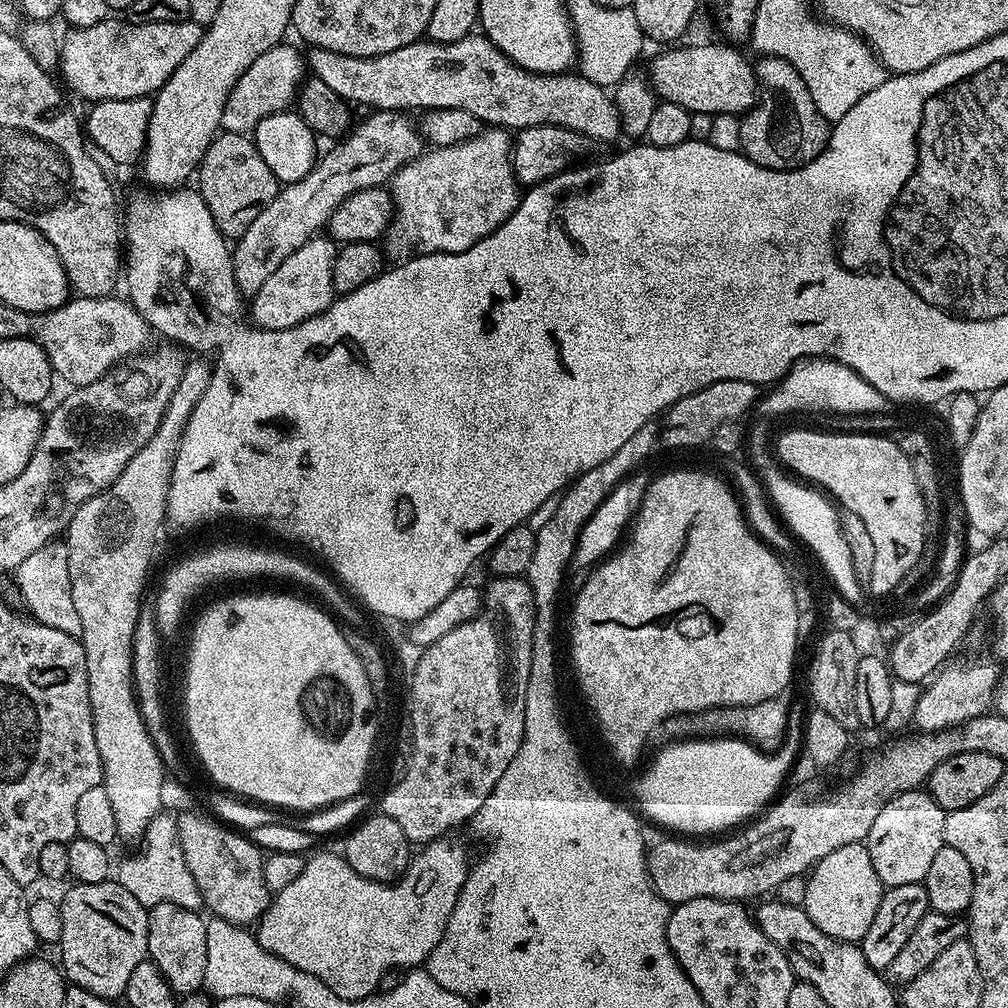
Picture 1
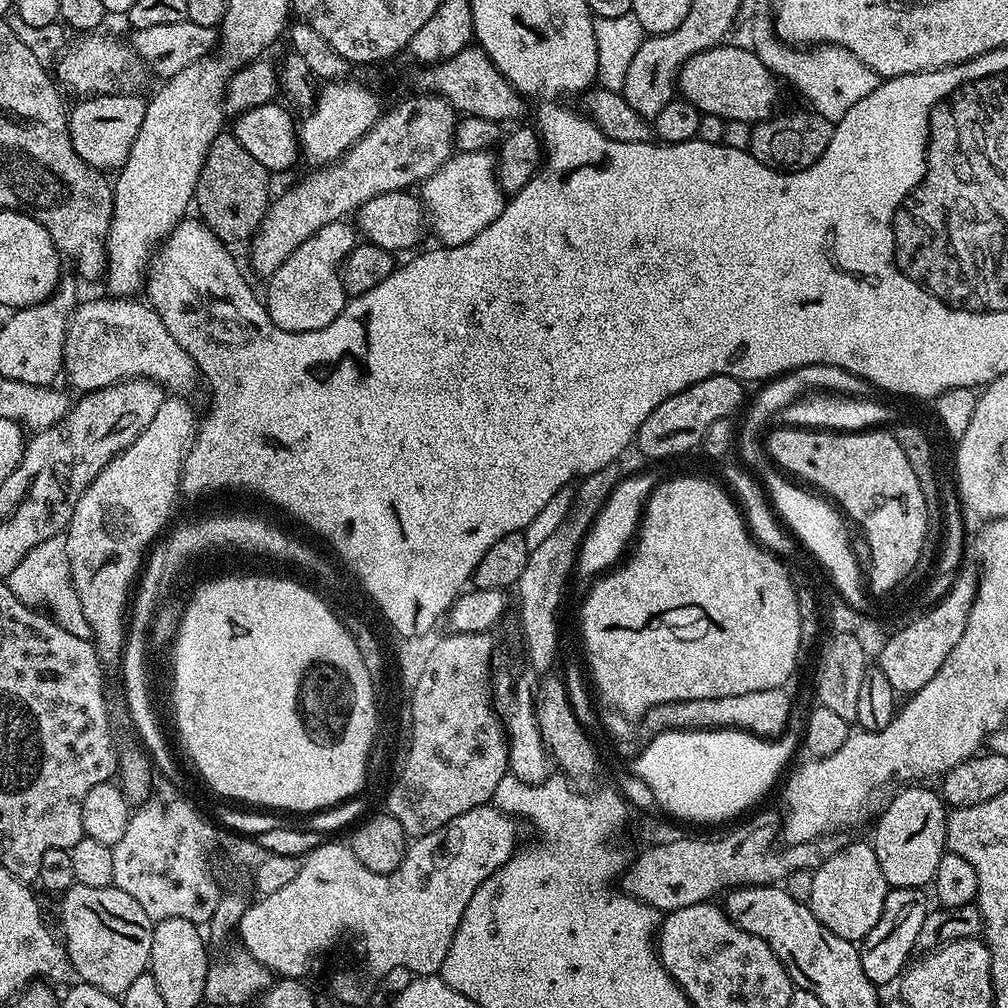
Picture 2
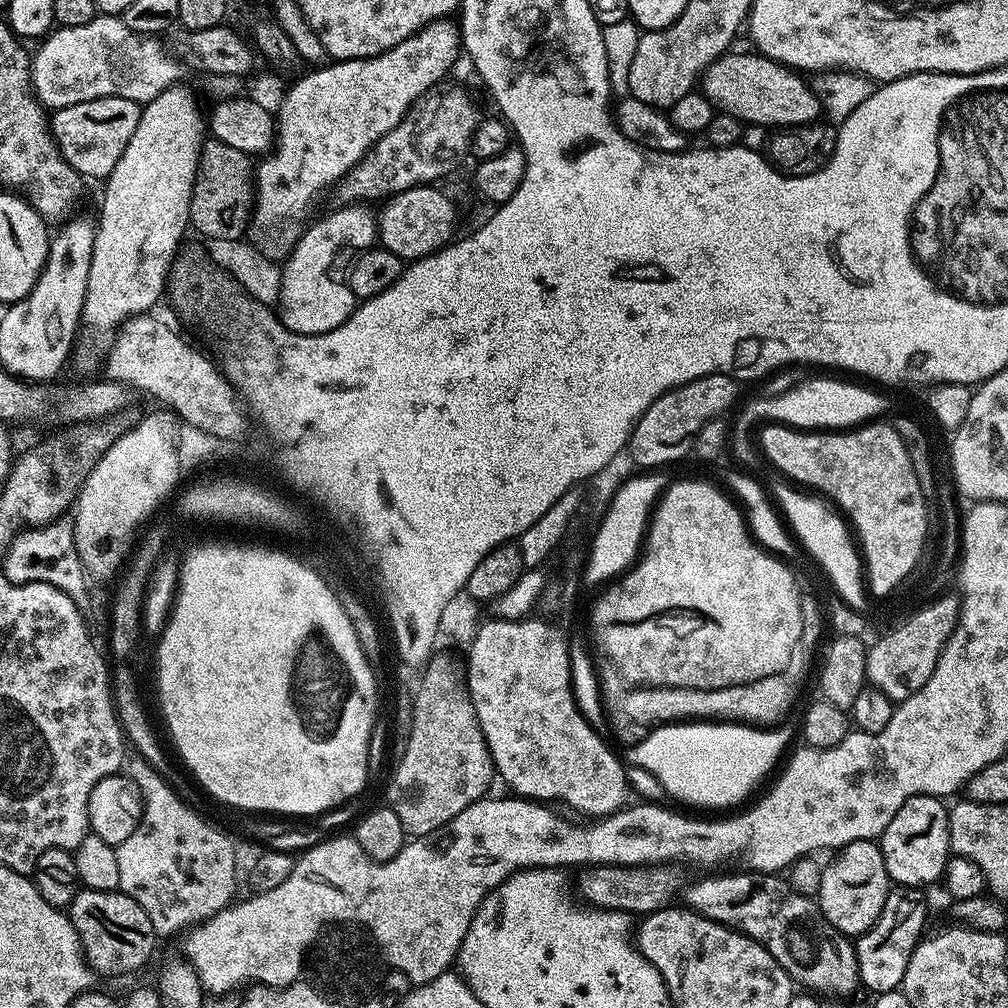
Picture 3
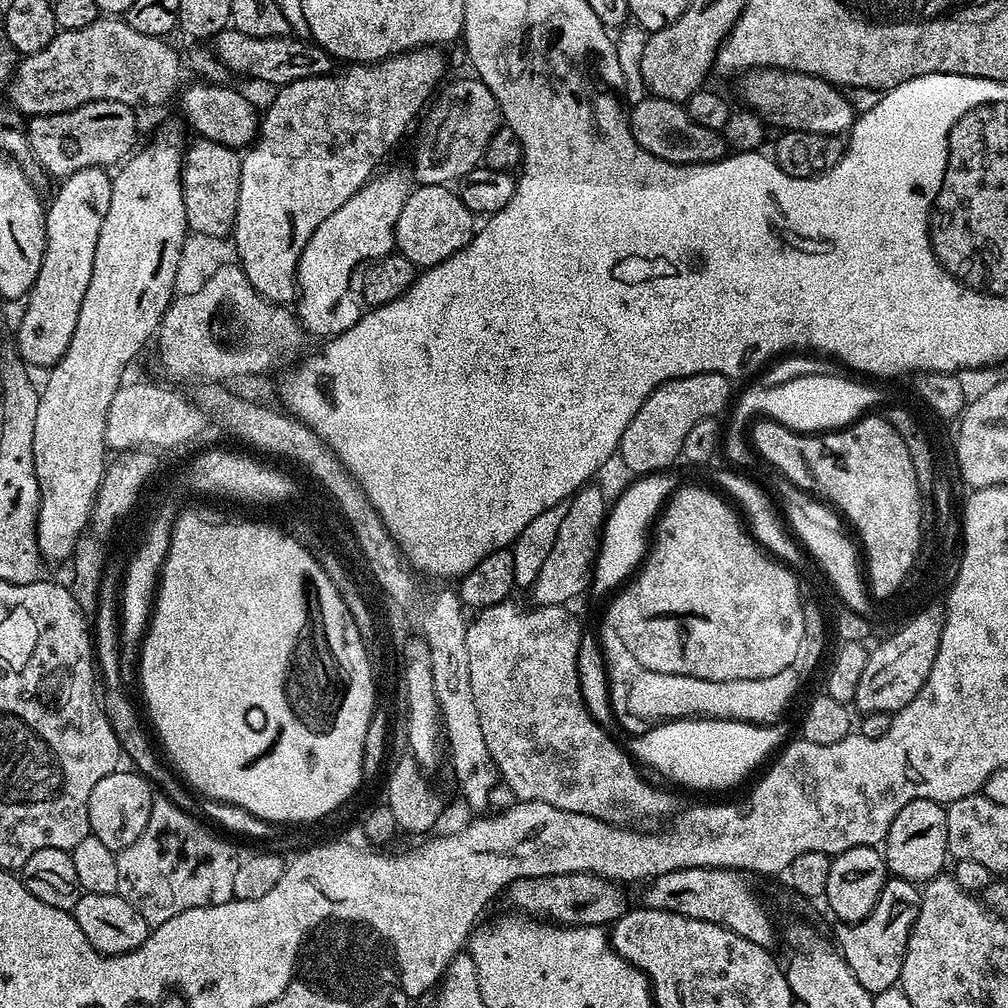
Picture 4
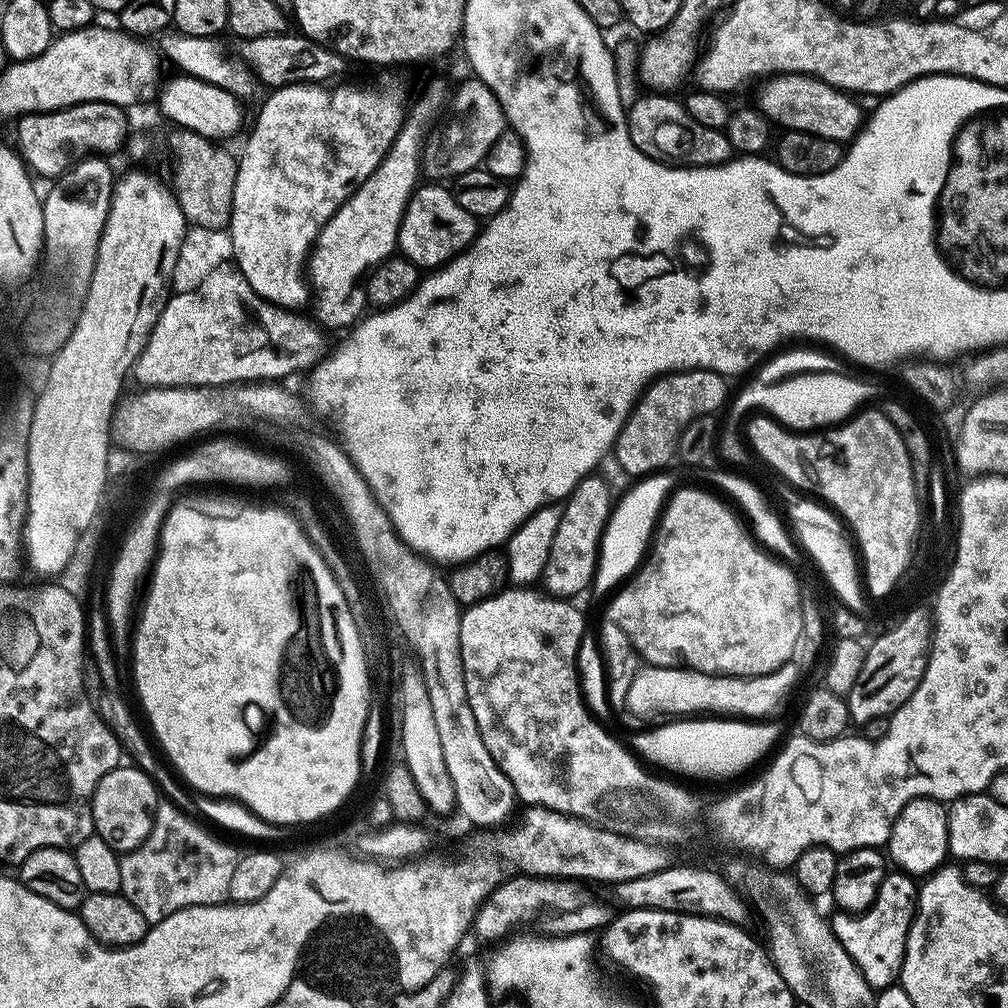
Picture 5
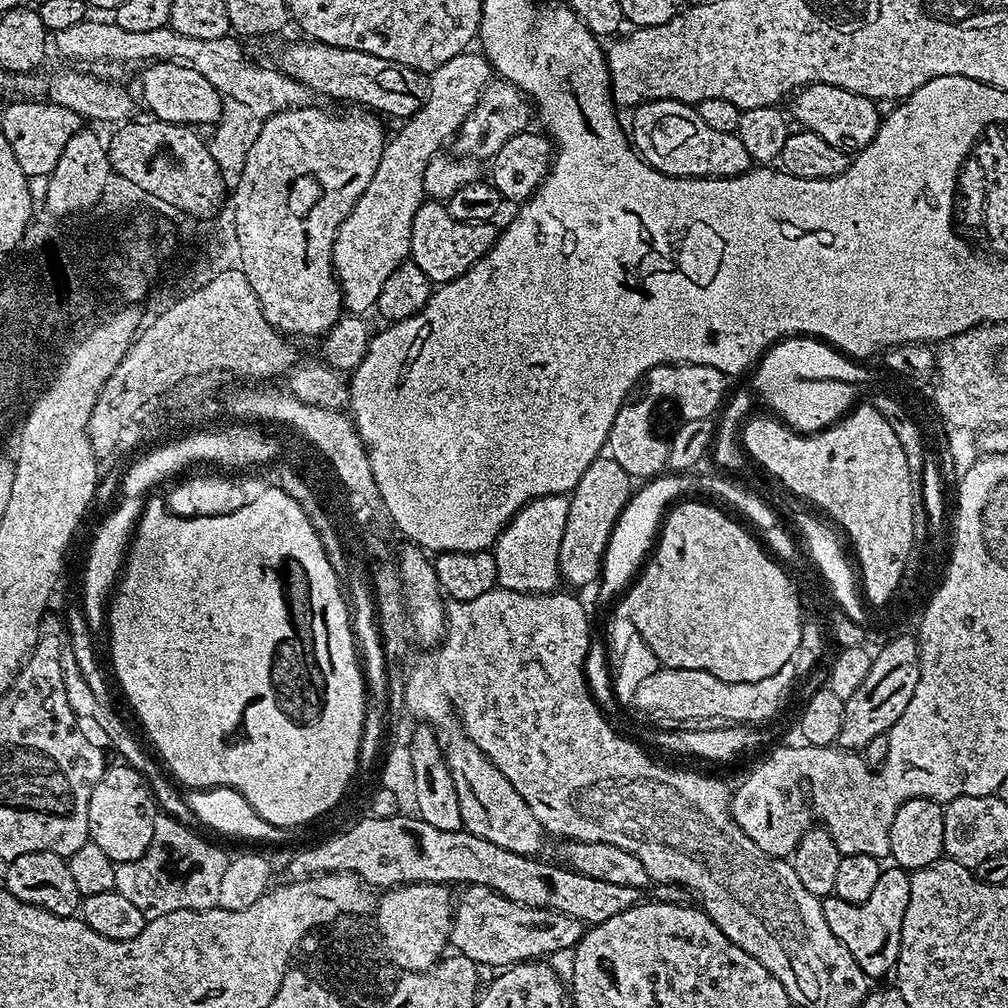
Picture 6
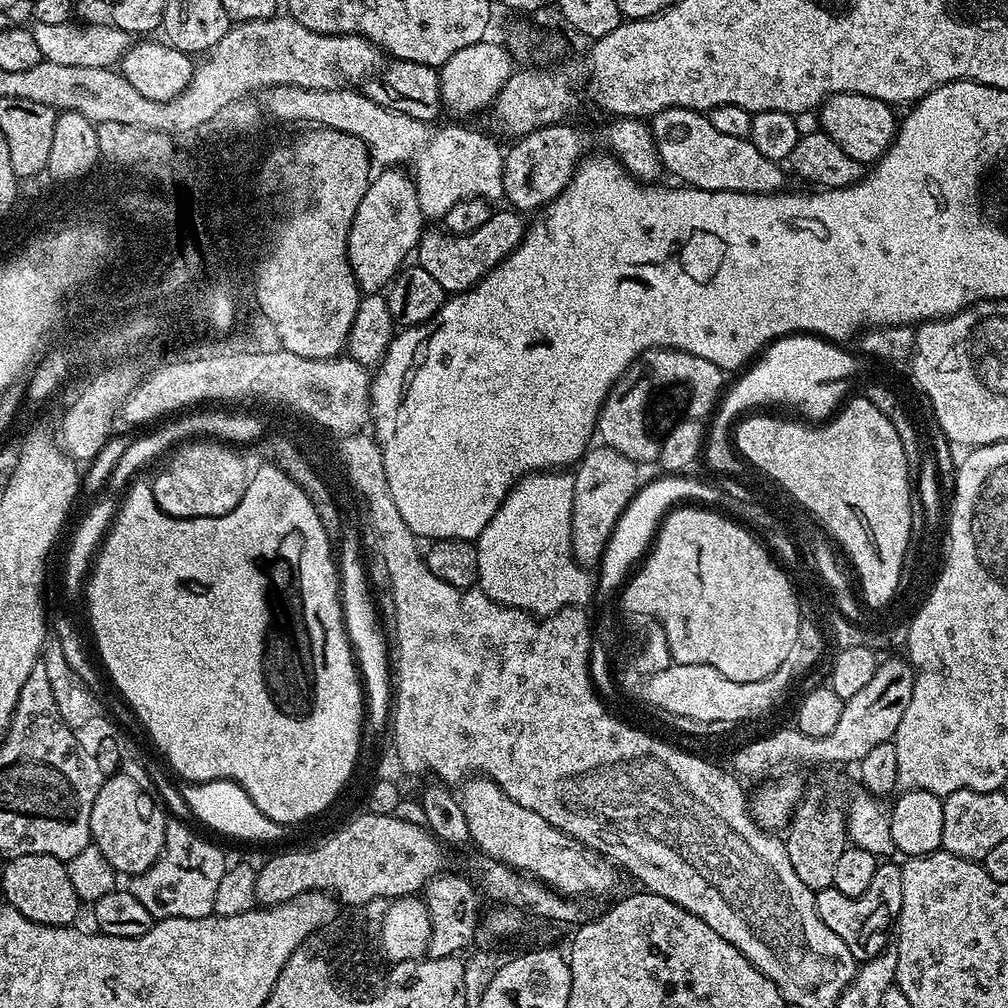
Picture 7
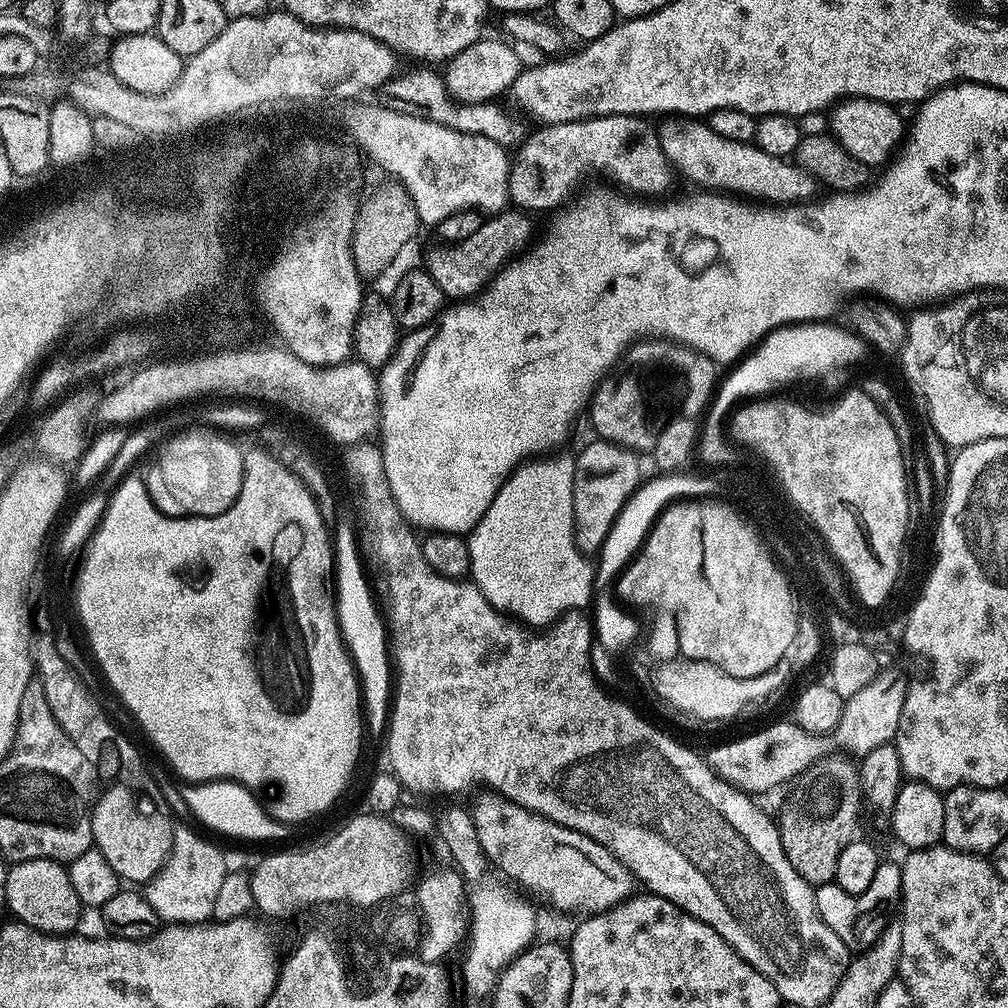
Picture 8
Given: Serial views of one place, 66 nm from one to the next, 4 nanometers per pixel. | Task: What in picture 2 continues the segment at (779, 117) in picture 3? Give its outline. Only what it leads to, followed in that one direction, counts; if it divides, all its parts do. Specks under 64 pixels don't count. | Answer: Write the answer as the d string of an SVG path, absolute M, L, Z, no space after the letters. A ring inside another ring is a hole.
M733 42L717 44L710 50L702 50L689 57L681 66L678 77L678 92L685 100L689 100L701 114L714 114L722 118L725 122L737 120L755 126L762 120L767 120L769 116L777 111L776 103L780 100L780 88L778 77L775 72L769 70L764 65L762 58L753 52L751 47L739 48Z

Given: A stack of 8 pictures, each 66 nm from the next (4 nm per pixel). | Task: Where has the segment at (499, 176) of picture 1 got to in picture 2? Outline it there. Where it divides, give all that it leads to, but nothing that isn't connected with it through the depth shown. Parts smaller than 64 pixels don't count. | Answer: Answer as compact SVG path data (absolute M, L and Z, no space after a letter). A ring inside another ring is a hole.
M491 151L487 152L456 152L446 163L434 174L430 174L419 185L418 199L424 205L427 223L430 232L437 236L441 245L457 248L470 238L482 234L498 218L506 203L506 194L500 189L496 181L496 158Z

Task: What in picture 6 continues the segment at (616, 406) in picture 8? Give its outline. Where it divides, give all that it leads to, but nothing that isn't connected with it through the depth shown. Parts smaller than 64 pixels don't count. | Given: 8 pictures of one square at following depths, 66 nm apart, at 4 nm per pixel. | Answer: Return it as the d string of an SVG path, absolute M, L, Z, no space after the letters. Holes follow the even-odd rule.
M659 364L645 372L638 387L618 410L610 426L606 445L612 457L626 474L644 482L665 471L668 462L669 433L688 420L715 417L725 403L723 372L701 364Z

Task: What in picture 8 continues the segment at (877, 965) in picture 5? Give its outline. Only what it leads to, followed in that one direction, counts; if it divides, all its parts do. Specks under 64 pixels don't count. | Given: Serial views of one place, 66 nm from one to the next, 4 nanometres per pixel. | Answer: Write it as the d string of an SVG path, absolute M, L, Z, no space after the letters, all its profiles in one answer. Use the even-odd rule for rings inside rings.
M882 862L874 873L870 887L867 890L862 890L862 894L846 894L846 890L842 890L842 886L838 886L834 882L819 885L815 889L818 914L822 918L822 922L826 922L826 926L830 926L830 930L834 930L834 934L838 934L838 938L842 938L844 944L867 946L880 935L881 929L888 922L890 918L888 911L891 908L893 911L897 905L900 899L901 886L900 864Z

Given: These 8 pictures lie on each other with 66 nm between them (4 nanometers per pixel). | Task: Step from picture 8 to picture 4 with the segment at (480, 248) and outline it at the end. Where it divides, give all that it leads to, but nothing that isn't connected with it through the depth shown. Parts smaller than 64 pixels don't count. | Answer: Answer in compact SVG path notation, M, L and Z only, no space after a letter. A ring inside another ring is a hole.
M420 184L409 191L406 202L400 211L400 217L396 223L395 247L398 249L399 255L406 257L410 263L415 264L417 269L433 268L435 264L442 263L472 241L472 237L478 228L476 220L477 217L460 201L459 195L449 185Z

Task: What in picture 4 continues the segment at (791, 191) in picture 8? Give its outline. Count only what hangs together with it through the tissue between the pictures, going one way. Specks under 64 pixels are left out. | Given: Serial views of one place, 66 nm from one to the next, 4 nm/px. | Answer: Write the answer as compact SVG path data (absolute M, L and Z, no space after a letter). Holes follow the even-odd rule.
M646 98L642 102L631 105L627 117L636 144L642 146L642 150L671 164L705 164L721 160L726 154L723 135L706 126L698 126L698 122L690 118L688 109L683 103Z

